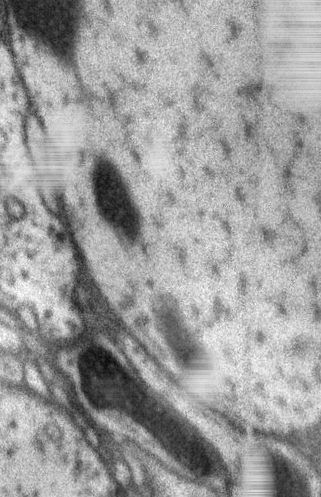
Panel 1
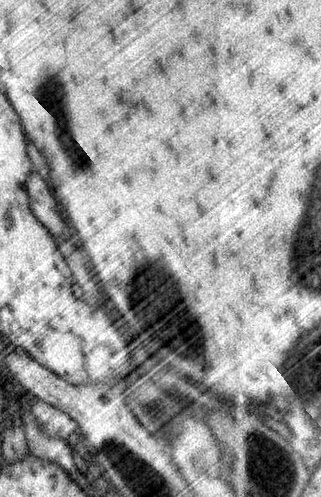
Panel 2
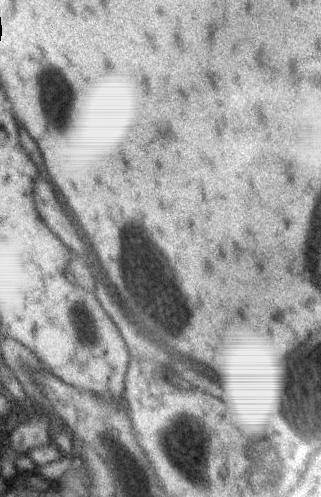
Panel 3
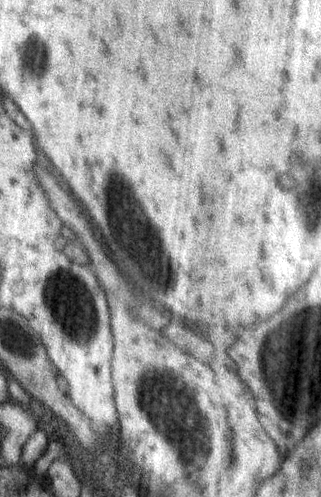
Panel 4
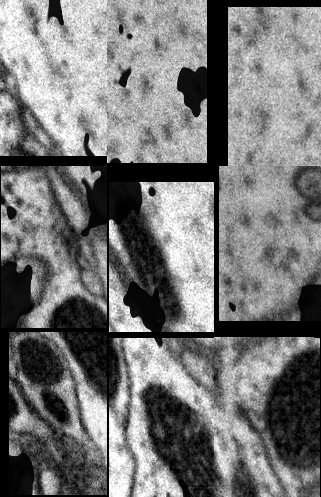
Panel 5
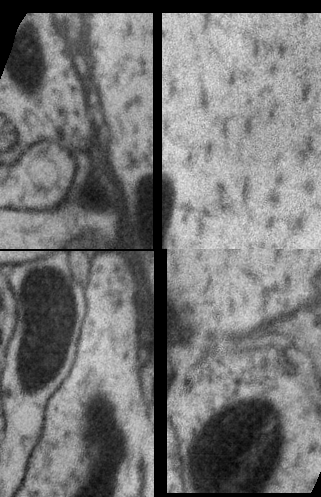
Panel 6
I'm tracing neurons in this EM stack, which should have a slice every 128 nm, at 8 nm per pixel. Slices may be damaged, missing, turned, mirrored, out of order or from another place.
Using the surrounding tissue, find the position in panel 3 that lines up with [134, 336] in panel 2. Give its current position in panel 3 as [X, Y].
[124, 326]

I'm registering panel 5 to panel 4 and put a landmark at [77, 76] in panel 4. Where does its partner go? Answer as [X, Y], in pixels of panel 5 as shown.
[93, 96]

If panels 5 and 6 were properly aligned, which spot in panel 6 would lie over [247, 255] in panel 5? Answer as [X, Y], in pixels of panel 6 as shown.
[233, 292]

